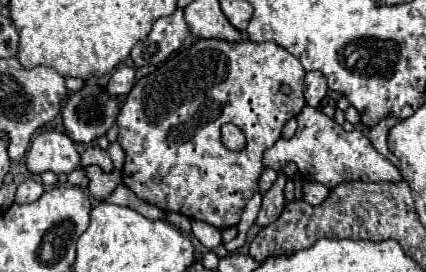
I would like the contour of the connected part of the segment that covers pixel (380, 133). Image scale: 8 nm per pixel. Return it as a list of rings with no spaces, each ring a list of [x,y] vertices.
[[[388,116],[388,118],[384,118],[384,120],[380,120],[376,126],[372,126],[370,128],[370,132],[368,132],[368,138],[370,138],[370,142],[374,144],[374,148],[380,152],[380,154],[384,154],[392,164],[396,164],[398,166],[398,158],[388,150],[388,146],[386,146],[386,138],[388,138],[388,132],[390,132],[390,128],[396,124],[396,118],[394,116]]]

